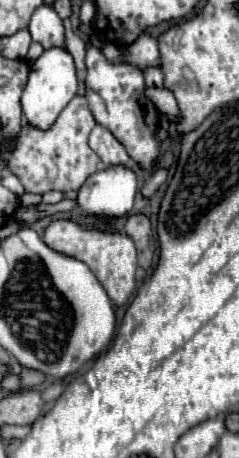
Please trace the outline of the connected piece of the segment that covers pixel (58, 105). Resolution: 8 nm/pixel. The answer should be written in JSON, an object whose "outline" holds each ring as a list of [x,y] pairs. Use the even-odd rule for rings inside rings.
{"outline":[[[47,49],[33,65],[29,73],[27,87],[21,97],[23,115],[31,127],[37,127],[41,131],[47,131],[57,115],[65,109],[65,105],[75,97],[77,93],[77,71],[73,65],[73,57],[65,49]]]}

